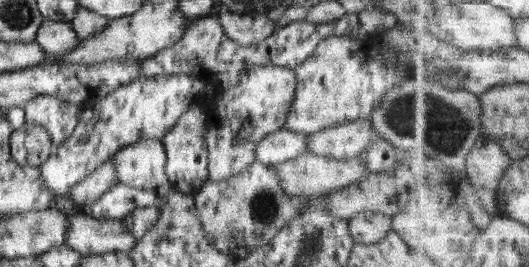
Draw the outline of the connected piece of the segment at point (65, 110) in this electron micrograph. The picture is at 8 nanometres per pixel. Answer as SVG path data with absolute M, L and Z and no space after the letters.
M40 94L26 102L23 107L25 123L42 126L49 133L52 142L51 154L55 154L63 141L74 131L85 105Z

